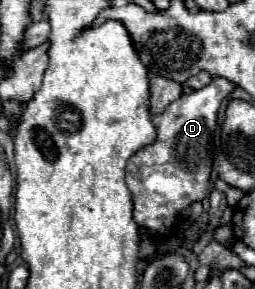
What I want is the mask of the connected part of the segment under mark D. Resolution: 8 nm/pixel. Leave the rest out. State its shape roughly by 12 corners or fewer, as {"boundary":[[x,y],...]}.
{"boundary":[[213,78],[151,114],[127,160],[133,220],[167,236],[209,196],[213,132]]}

